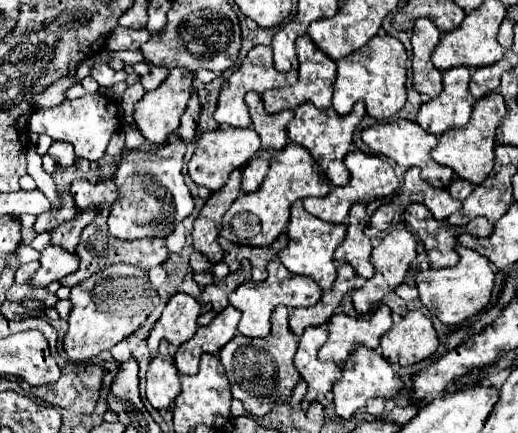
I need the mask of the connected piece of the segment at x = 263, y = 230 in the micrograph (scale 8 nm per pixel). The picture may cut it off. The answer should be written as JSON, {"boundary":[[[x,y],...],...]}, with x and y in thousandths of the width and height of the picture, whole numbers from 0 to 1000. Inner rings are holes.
{"boundary":[[[556,330],[544,349],[537,349],[525,363],[521,395],[510,409],[510,423],[498,432],[498,441],[459,455],[436,487],[425,543],[463,566],[494,566],[494,570],[525,566],[552,533],[560,473],[568,464],[591,455],[625,455],[629,446],[637,446],[637,436],[641,436],[637,413],[622,400],[622,390],[614,390],[614,376],[606,372],[606,363],[598,363],[598,349],[587,344],[583,335]],[[483,510],[498,515],[498,533],[483,533]]]}

